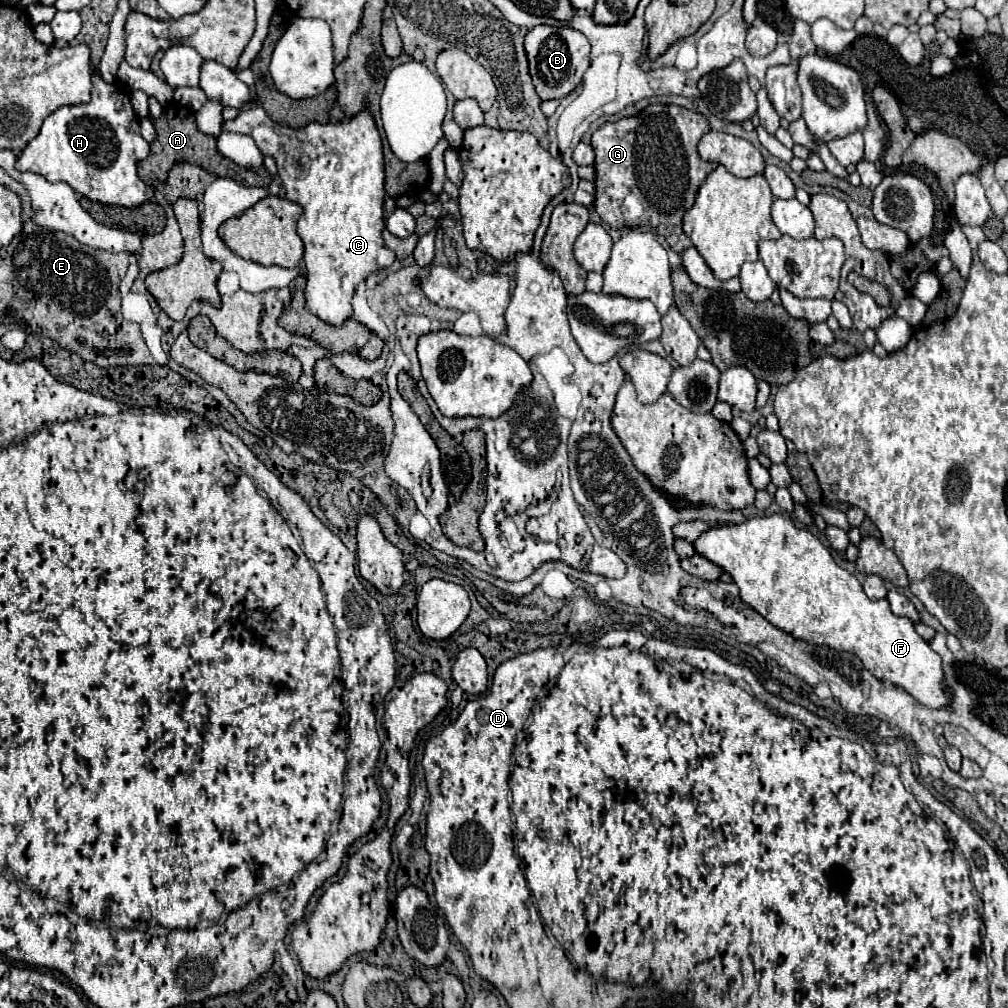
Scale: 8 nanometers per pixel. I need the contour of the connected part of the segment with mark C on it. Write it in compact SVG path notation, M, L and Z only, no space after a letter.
M257 105L249 111L241 111L231 121L223 121L221 131L251 135L261 153L275 159L281 183L285 187L285 199L303 207L303 215L297 221L297 233L305 243L303 261L307 269L307 287L305 287L307 309L325 323L343 325L353 315L351 299L355 287L361 281L365 281L371 273L389 269L389 265L393 265L395 261L395 253L385 247L381 237L385 169L383 169L381 137L375 127L373 115L365 111L341 123L327 123L327 125L309 123L303 129L291 129L271 121L263 111L263 107Z

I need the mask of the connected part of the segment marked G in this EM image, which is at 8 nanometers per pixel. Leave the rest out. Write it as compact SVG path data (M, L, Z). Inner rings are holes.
M649 105L647 109L643 109L639 115L629 117L629 119L619 119L615 123L605 123L601 125L593 137L591 137L591 147L595 153L594 167L596 170L595 178L595 211L599 213L599 217L613 229L623 229L623 227L637 227L637 225L649 225L653 227L659 235L663 235L667 239L667 243L671 245L673 251L683 253L685 249L689 249L693 243L689 241L689 237L683 233L681 225L683 225L683 215L693 207L695 203L695 195L701 187L701 183L707 179L707 175L717 167L713 161L703 161L697 153L697 143L699 139L709 131L709 123L701 113L689 111L685 107L679 105ZM661 157L681 157L681 169L677 169L675 165L669 167L665 165L665 159ZM685 161L687 161L687 189L685 189ZM627 195L635 195L639 199L639 203L643 205L643 213L637 219L625 219L623 211L621 211L621 203L625 201Z

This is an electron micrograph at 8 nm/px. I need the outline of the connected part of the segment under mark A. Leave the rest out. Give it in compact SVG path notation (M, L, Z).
M173 103L169 107L163 109L163 115L159 119L153 121L155 129L157 129L157 139L151 143L151 153L147 159L143 159L139 163L139 177L143 181L147 181L149 185L155 185L155 183L163 183L167 179L167 173L173 165L177 163L193 163L193 165L199 165L203 167L205 171L217 175L217 177L227 177L227 179L233 179L237 181L239 185L245 185L245 187L265 187L271 183L271 175L265 171L265 167L259 167L255 169L255 173L249 169L241 169L239 165L235 165L231 159L223 157L217 153L215 149L215 137L211 135L205 135L201 133L197 127L195 127L195 115L193 111L181 107L179 103Z

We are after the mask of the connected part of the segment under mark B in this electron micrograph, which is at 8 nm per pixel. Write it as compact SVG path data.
M537 25L525 35L525 51L529 59L529 71L537 95L547 99L563 99L569 95L583 79L589 67L589 41L583 33L577 33L573 27L551 27Z

